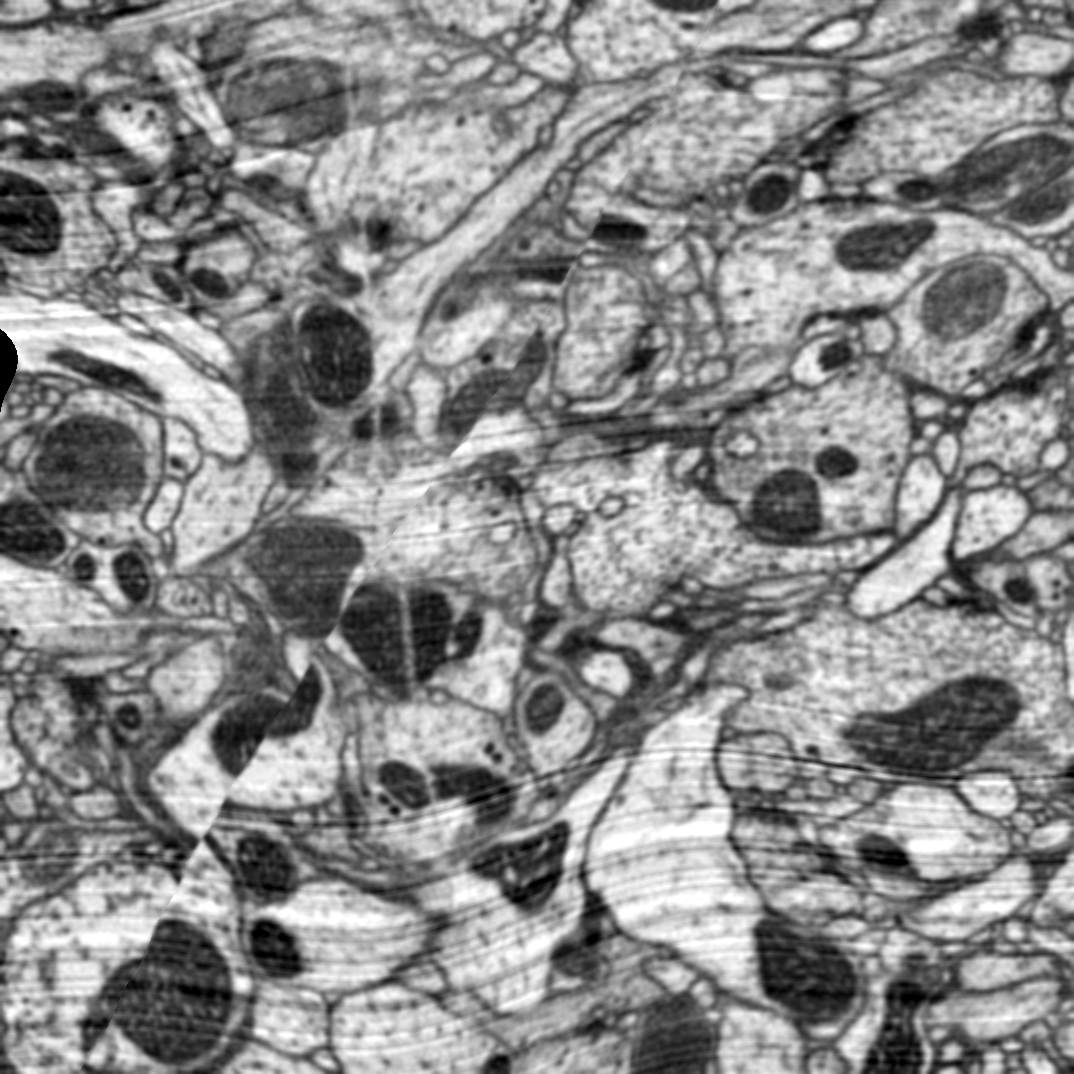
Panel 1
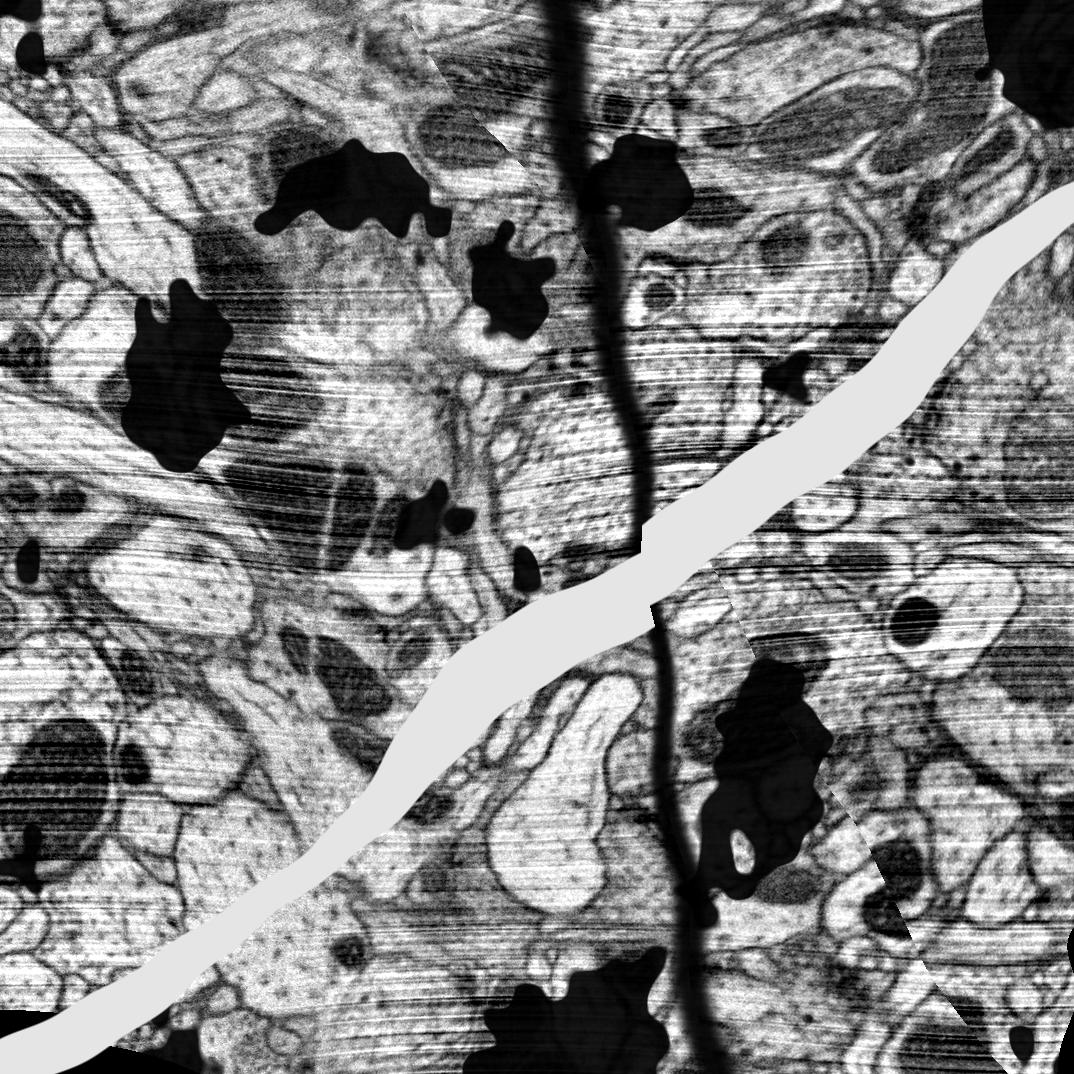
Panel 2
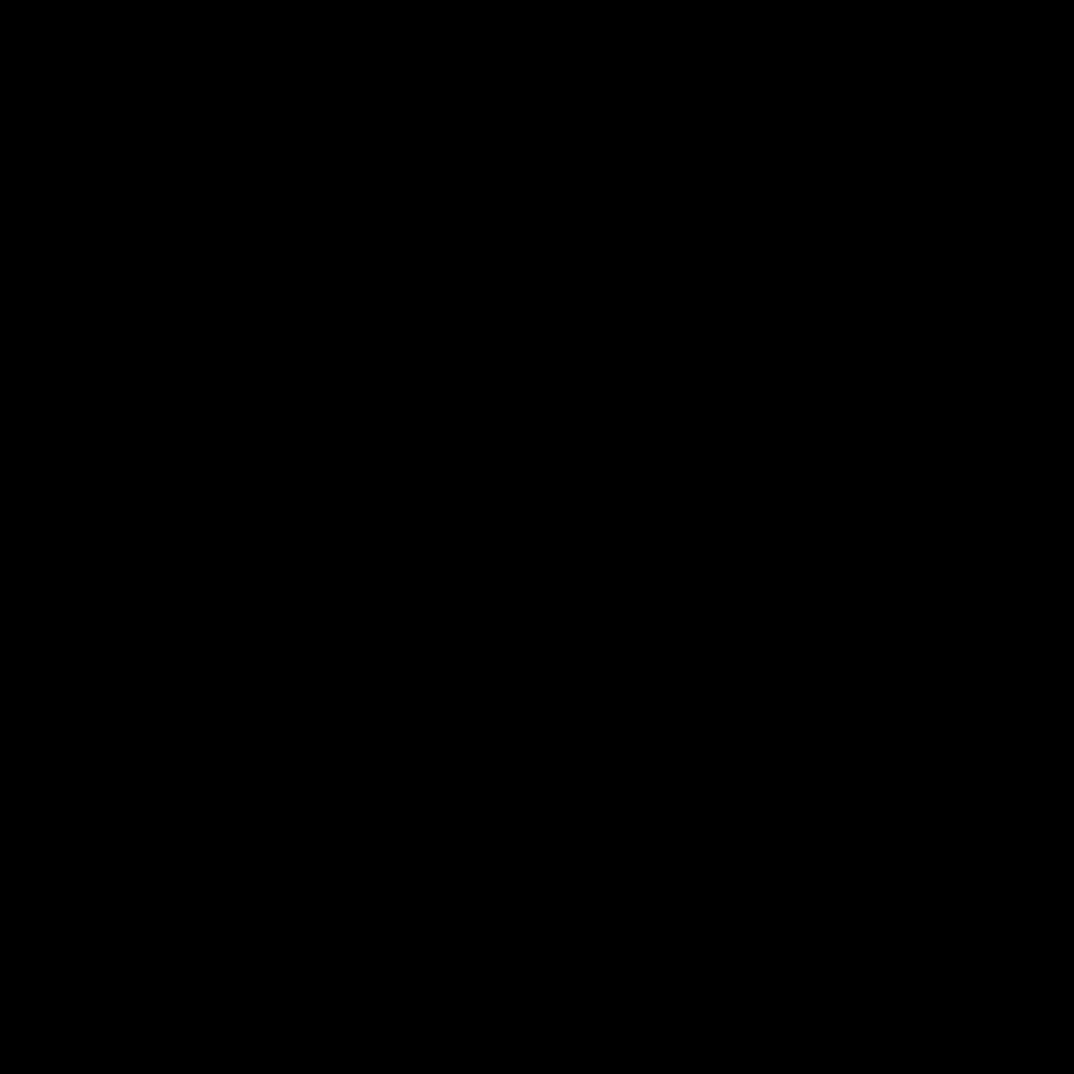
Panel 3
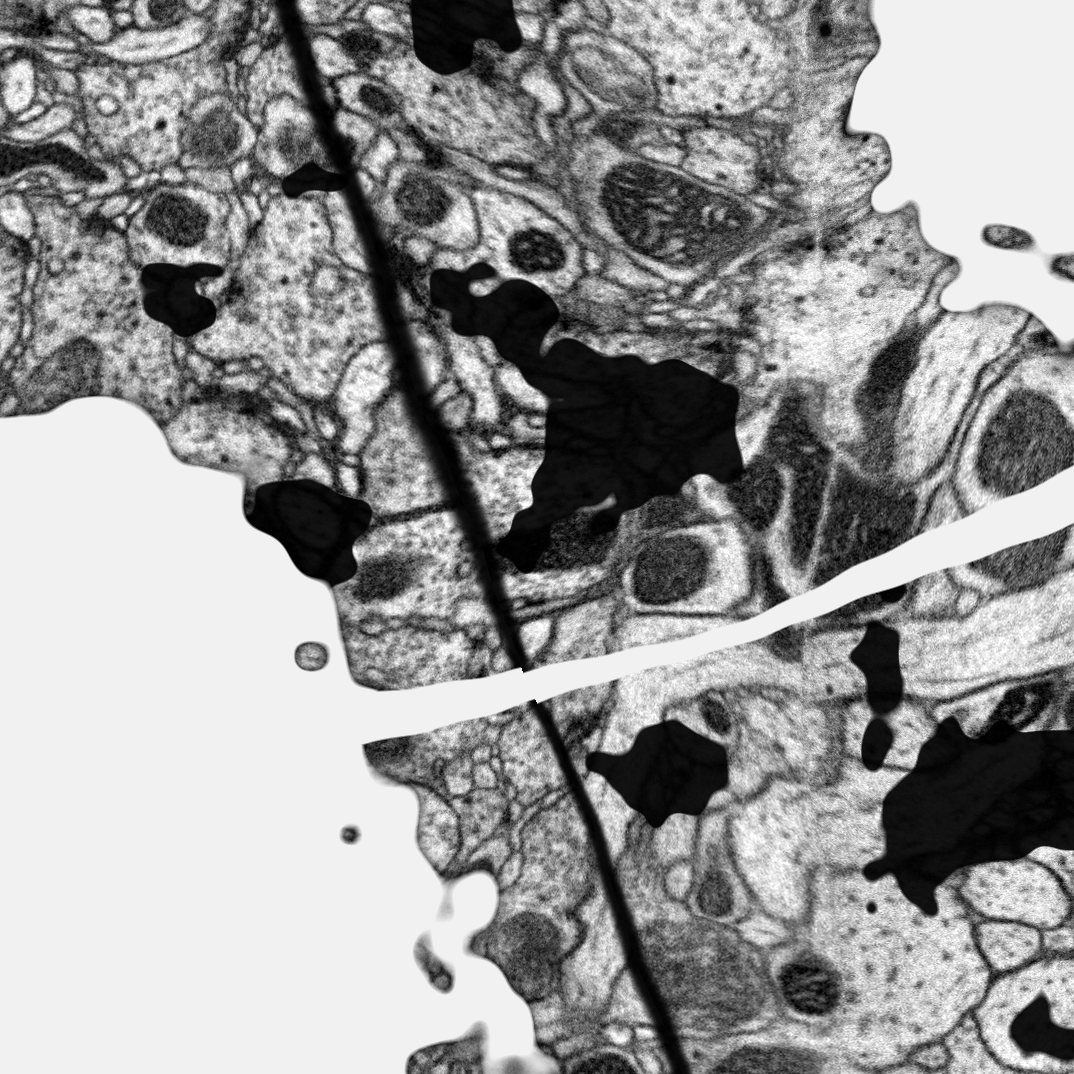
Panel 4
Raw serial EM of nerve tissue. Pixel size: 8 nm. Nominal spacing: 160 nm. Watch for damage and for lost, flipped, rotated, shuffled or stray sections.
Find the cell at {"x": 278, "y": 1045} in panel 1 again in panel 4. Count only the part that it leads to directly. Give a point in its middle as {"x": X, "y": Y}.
{"x": 1007, "y": 944}

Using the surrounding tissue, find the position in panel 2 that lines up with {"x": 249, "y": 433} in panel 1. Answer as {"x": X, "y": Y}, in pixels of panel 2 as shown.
{"x": 171, "y": 243}

